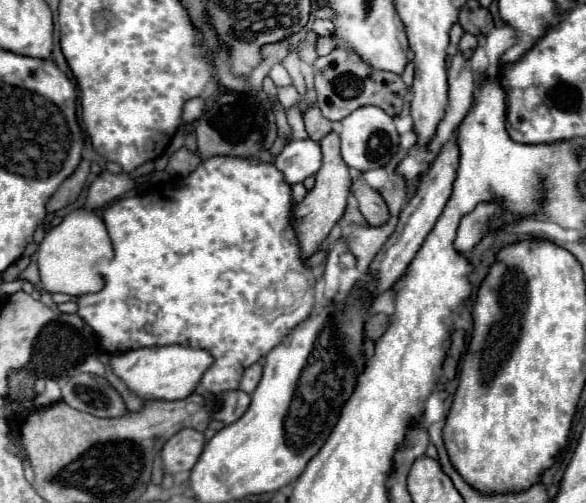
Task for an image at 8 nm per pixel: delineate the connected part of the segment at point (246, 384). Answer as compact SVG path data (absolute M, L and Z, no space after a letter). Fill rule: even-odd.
M259 363L247 367L245 373L243 373L243 379L241 379L239 389L245 391L245 393L253 393L255 387L257 387L257 383L259 383L259 379L261 379L261 371L263 371L263 367Z

